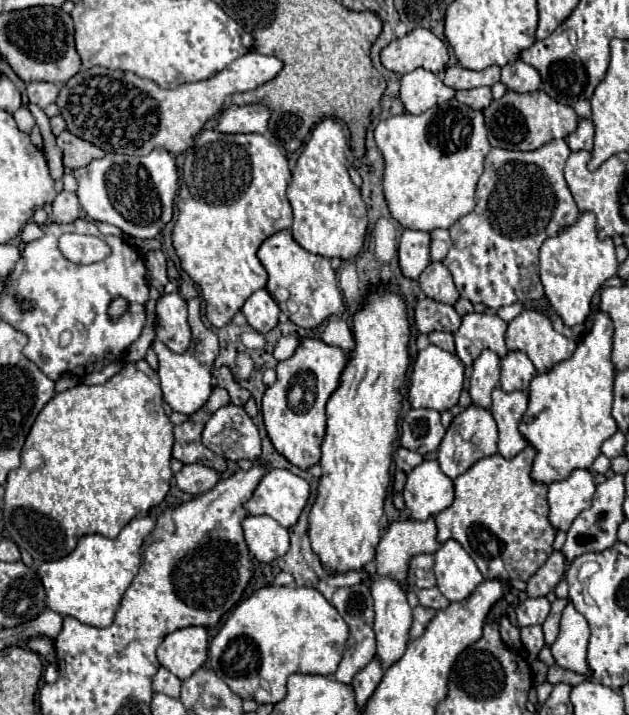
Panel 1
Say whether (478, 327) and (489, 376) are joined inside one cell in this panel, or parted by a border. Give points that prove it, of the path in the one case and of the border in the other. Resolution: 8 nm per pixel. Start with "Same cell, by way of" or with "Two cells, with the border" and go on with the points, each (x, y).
Two cells, with the border (469, 370), (472, 368), (472, 363), (482, 354), (484, 349), (491, 349), (501, 358)

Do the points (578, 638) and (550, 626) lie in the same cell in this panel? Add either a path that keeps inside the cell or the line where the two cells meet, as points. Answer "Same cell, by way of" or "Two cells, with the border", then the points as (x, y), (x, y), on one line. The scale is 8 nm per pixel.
Two cells, with the border (550, 648), (554, 644), (554, 641), (556, 641), (556, 639), (558, 638), (560, 619), (562, 618), (564, 607), (568, 604), (568, 599)

